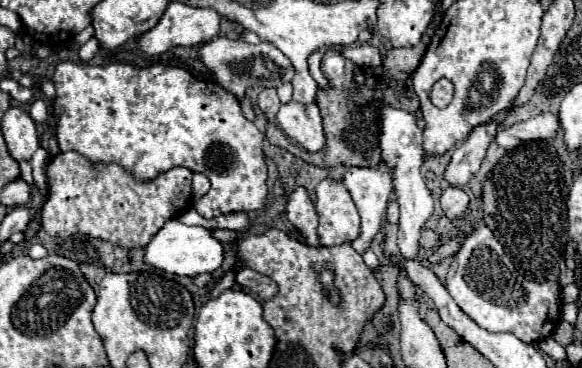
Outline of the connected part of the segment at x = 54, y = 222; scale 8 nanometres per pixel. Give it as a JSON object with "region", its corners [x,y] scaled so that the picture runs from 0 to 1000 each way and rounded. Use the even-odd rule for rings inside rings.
{"region":[[[131,410],[100,416],[79,459],[82,535],[72,563],[72,617],[89,644],[148,639],[192,666],[251,671],[258,644],[289,601],[330,563],[330,465],[296,454],[254,492],[234,492],[203,443],[158,443]]]}

